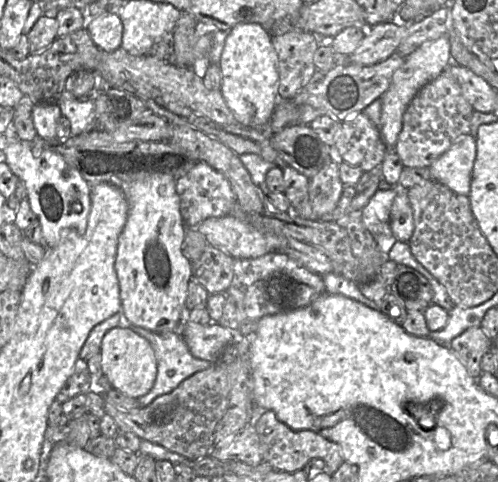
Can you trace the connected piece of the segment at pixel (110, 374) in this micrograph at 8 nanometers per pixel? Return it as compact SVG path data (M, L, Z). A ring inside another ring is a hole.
M117 326L109 330L102 339L101 367L112 387L132 398L146 394L155 382L157 361L150 343L128 327Z

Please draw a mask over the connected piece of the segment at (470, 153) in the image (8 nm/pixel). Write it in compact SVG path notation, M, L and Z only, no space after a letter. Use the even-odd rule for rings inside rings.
M461 135L430 167L431 180L451 191L468 196L477 144L472 136Z

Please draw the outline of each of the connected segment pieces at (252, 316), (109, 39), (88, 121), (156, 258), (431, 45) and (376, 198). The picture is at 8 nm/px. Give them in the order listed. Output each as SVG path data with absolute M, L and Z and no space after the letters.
M268 252L250 259L233 259L233 279L226 291L235 299L242 336L255 334L259 321L267 315L290 312L312 303L326 293L322 276L280 252Z
M116 12L90 17L85 25L94 44L102 51L114 52L121 47L123 23Z
M64 89L56 104L62 116L70 121L71 136L81 135L95 127L96 115L92 93L86 98L76 99Z
M151 169L124 172L114 179L128 202L128 216L118 238L115 270L124 321L147 330L173 332L185 320L191 264L183 255L185 224L176 193L176 179Z
M442 36L424 42L407 56L403 65L395 71L388 89L380 97L382 99L381 137L388 149L393 149L397 142L403 127L404 113L412 99L423 86L441 75L451 63L449 38L448 36Z
M395 188L378 189L361 210L366 229L372 235L378 249L387 255L397 241L390 227L390 209L397 194Z

